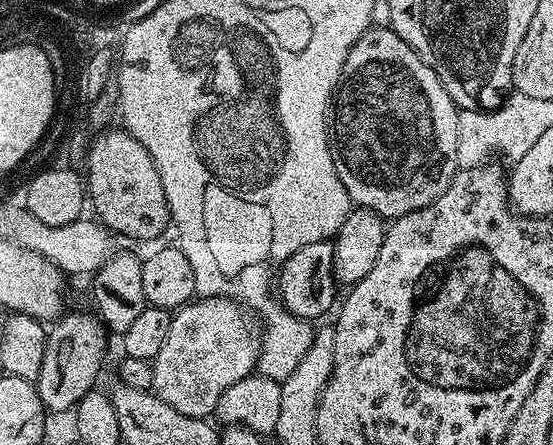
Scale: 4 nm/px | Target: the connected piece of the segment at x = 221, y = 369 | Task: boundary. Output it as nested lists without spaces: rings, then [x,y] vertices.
[[[202,297],[194,299],[188,305],[182,305],[173,313],[171,331],[167,331],[167,340],[159,355],[153,358],[152,392],[156,393],[163,403],[175,407],[188,417],[208,418],[216,410],[219,395],[231,387],[231,383],[239,383],[239,379],[250,376],[254,372],[261,354],[261,335],[263,326],[256,313],[232,301],[230,297]]]

